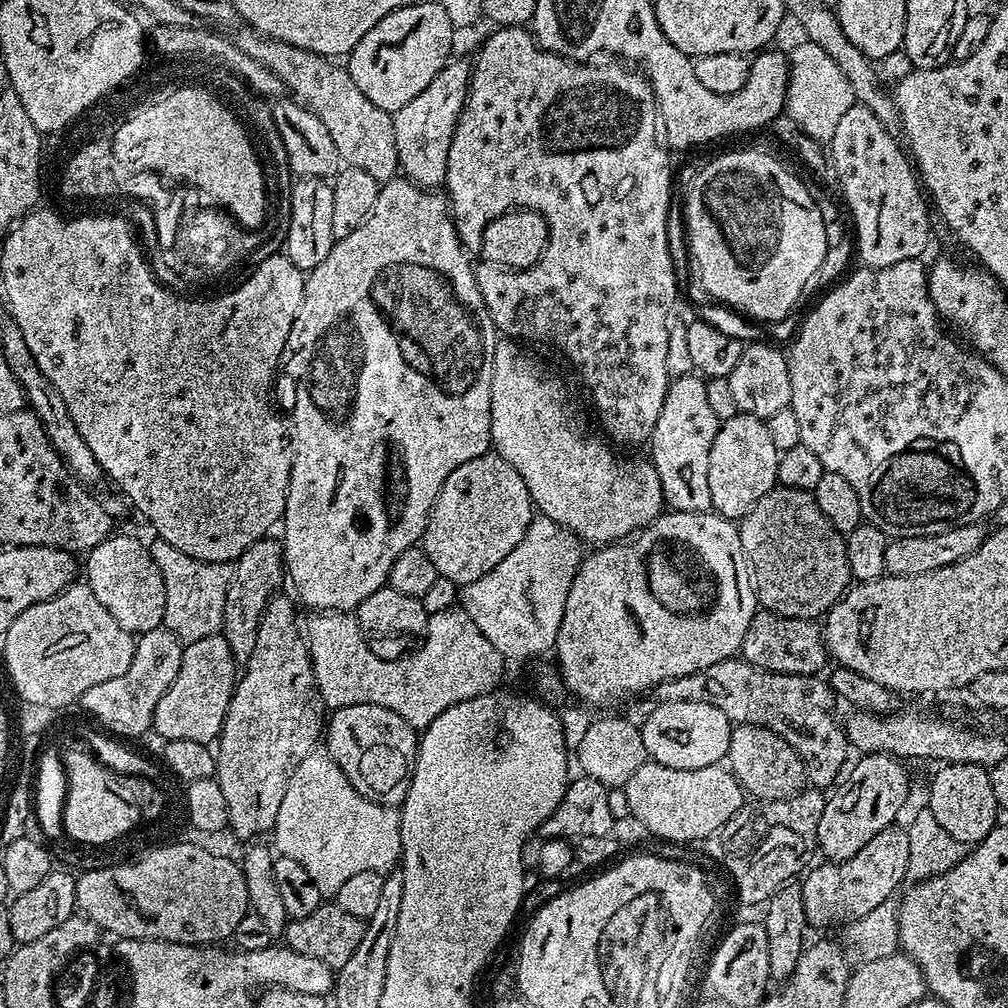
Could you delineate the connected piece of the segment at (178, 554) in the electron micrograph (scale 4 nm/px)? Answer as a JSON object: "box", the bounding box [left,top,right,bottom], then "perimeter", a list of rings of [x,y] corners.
{"box":[150,538,233,642],"perimeter":[[[159,538],[153,541],[150,551],[154,558],[154,566],[158,566],[162,582],[166,586],[163,627],[182,642],[217,635],[224,627],[226,594],[232,584],[233,565],[202,562],[198,558],[190,558],[190,554],[182,554],[182,550],[178,550],[178,546],[170,546],[170,542]]]}

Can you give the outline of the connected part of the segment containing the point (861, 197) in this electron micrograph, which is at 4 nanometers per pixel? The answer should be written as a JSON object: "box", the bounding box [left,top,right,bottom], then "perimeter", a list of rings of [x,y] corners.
{"box":[830,103,932,268],"perimeter":[[[853,103],[852,108],[842,114],[830,141],[830,164],[834,176],[840,179],[840,188],[844,191],[843,203],[846,208],[848,203],[852,220],[856,223],[856,244],[860,247],[860,256],[870,268],[889,268],[898,262],[920,260],[928,248],[928,235],[932,232],[932,224],[928,221],[930,204],[918,179],[918,172],[901,141],[896,141],[892,135],[888,127],[878,122],[874,110],[865,104]]]}

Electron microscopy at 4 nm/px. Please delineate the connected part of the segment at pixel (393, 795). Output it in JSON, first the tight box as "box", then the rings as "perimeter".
{"box":[326,704,418,806],"perimeter":[[[351,704],[337,708],[326,720],[326,752],[362,798],[400,806],[412,785],[412,771],[416,765],[418,732],[412,727],[406,717],[386,706]]]}

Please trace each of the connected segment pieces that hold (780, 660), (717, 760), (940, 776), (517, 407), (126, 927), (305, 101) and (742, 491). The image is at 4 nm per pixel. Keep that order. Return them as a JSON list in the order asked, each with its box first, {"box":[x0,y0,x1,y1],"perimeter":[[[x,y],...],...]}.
[{"box":[740,610,830,676],"perimeter":[[[758,610],[754,614],[740,652],[745,662],[758,670],[795,676],[814,676],[823,673],[824,663],[829,663],[830,660],[819,623],[779,616],[767,610]]]},{"box":[640,702,734,770],"perimeter":[[[670,702],[656,704],[653,709],[640,732],[647,755],[655,763],[674,770],[698,770],[720,764],[727,757],[734,725],[722,710],[706,706],[706,702]]]},{"box":[926,764,998,846],"perimeter":[[[944,764],[932,780],[926,807],[938,818],[938,826],[950,834],[959,844],[975,846],[992,832],[998,823],[998,809],[994,798],[994,786],[987,768],[976,764]]]},{"box":[490,338,666,546],"perimeter":[[[511,338],[496,341],[494,382],[490,386],[491,447],[497,456],[506,458],[506,462],[522,474],[522,482],[526,482],[535,511],[561,524],[585,545],[594,544],[592,546],[627,540],[640,529],[655,523],[666,508],[658,470],[654,470],[647,459],[623,460],[615,456],[607,448],[609,445],[592,433],[579,402],[568,393],[563,378],[555,376],[534,353],[524,348],[527,347],[523,343]]]},{"box":[76,844,250,946],"perimeter":[[[168,844],[165,848],[154,849],[149,856],[144,856],[133,864],[120,864],[117,868],[92,868],[89,872],[79,873],[76,876],[76,906],[85,919],[92,921],[105,933],[113,932],[120,940],[165,940],[193,946],[212,946],[217,942],[224,942],[220,940],[227,941],[234,934],[238,922],[242,922],[242,918],[250,912],[243,867],[237,861],[235,864],[228,856],[219,856],[218,853],[211,852],[208,848],[199,848],[196,844]]]},{"box":[239,35,401,182],"perimeter":[[[248,35],[252,36],[239,37],[241,50],[250,54],[250,58],[258,58],[266,70],[278,74],[285,89],[315,116],[322,118],[322,126],[330,130],[330,138],[334,138],[334,146],[338,146],[338,154],[347,167],[366,170],[377,182],[387,182],[401,171],[393,113],[382,110],[382,106],[374,106],[374,102],[358,90],[358,82],[354,82],[343,63],[281,40],[272,40],[269,36]]]},{"box":[710,412,780,522],"perimeter":[[[737,412],[734,418],[721,423],[718,434],[714,438],[714,446],[710,446],[710,498],[712,511],[733,522],[744,519],[765,494],[777,487],[776,471],[780,453],[774,450],[774,441],[770,438],[770,430],[765,421],[754,418],[745,412]]]}]

